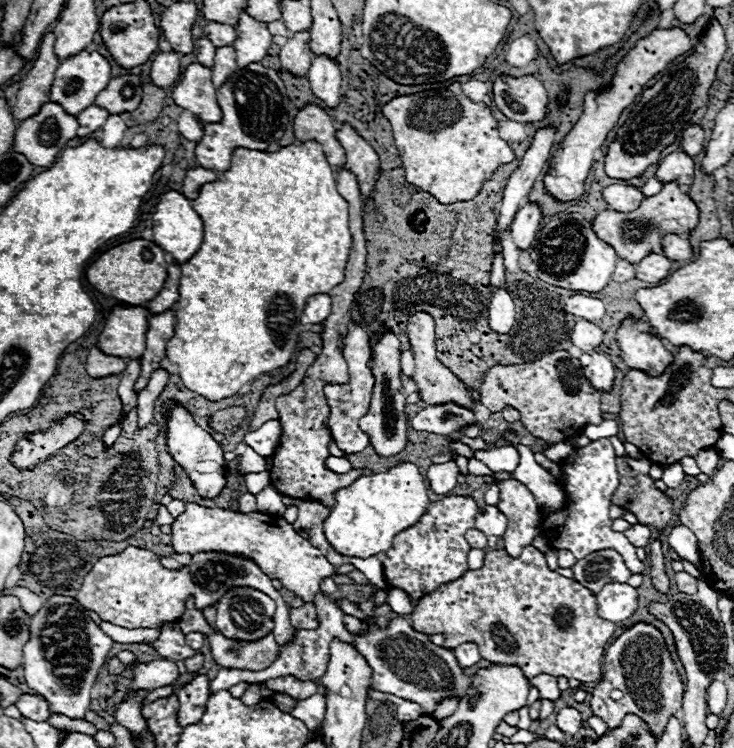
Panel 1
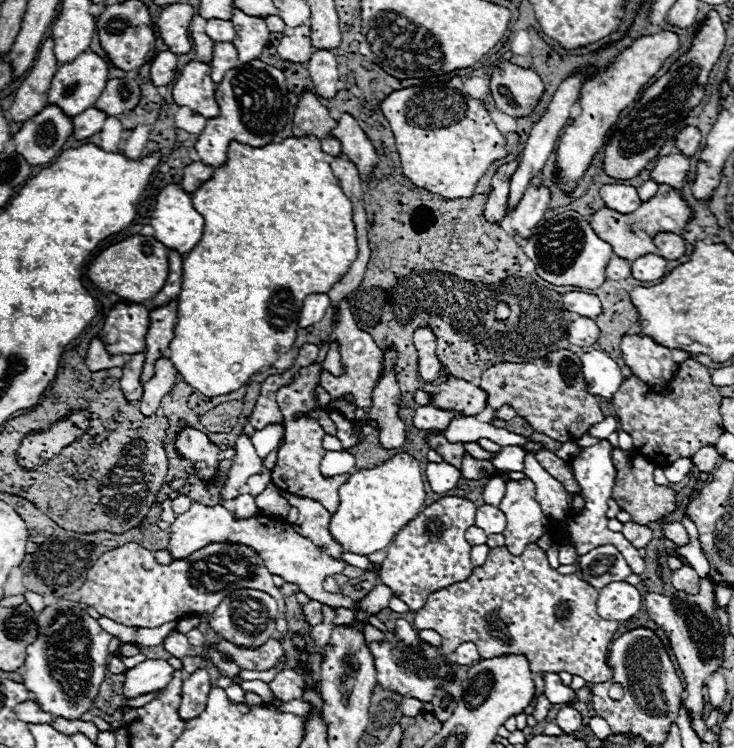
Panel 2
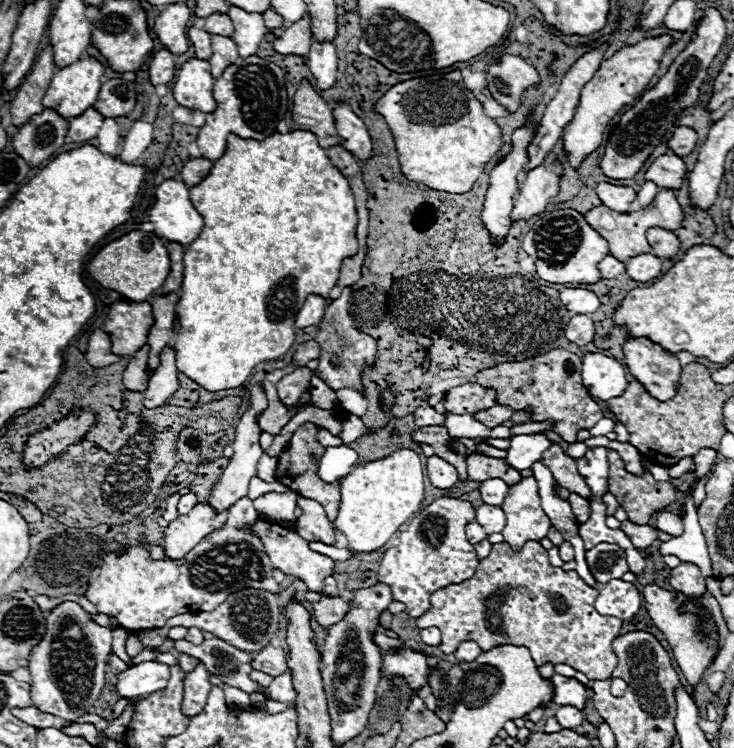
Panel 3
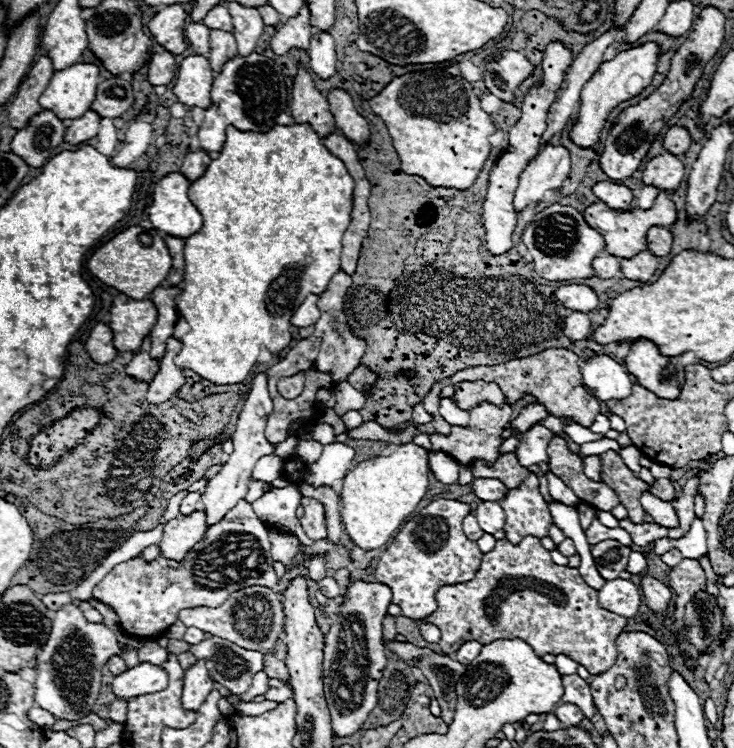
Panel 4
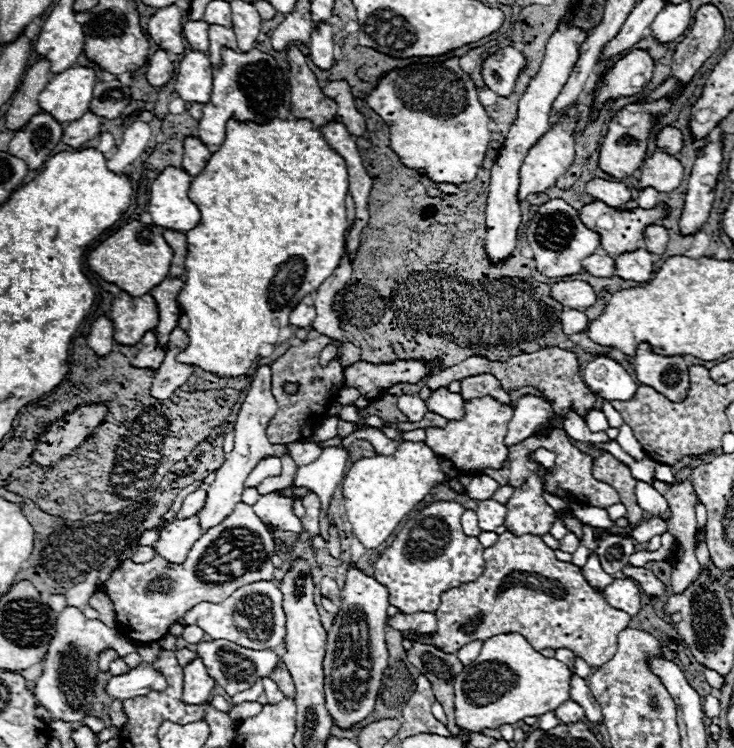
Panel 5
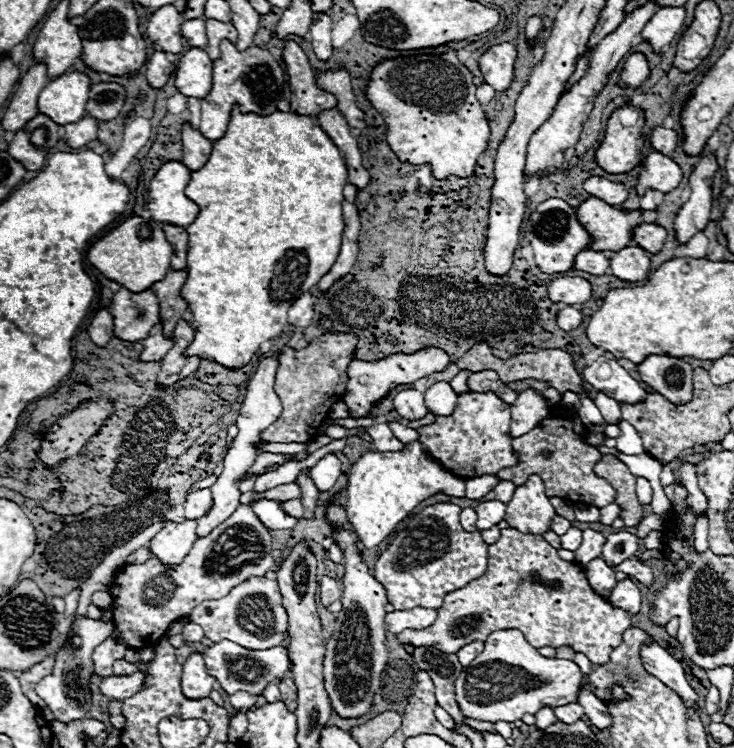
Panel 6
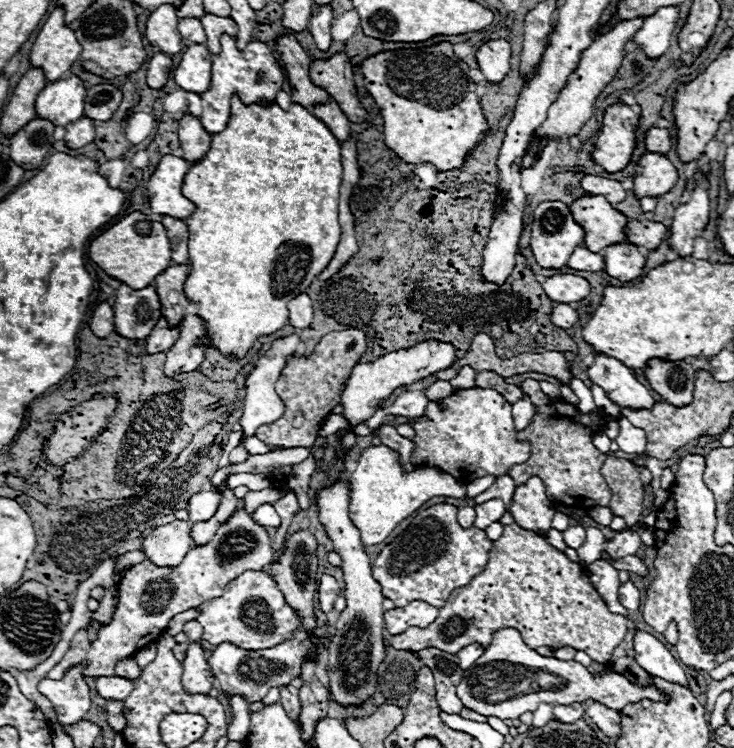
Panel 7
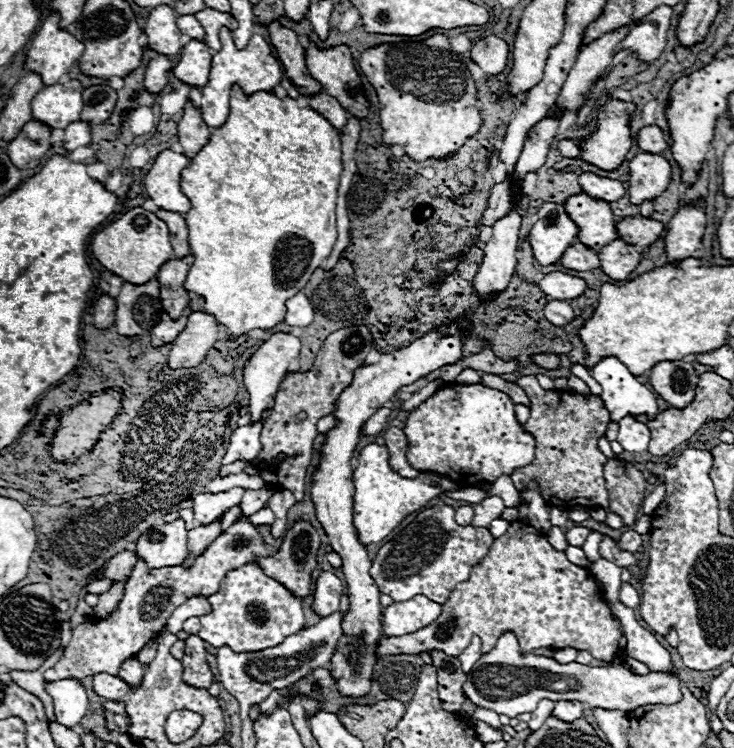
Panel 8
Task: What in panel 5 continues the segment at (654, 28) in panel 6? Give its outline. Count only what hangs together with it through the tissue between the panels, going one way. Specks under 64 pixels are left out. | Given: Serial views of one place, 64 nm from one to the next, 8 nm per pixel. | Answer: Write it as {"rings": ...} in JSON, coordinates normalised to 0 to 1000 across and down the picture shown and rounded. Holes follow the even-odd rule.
{"rings":[[[932,3],[932,5],[907,5],[896,21],[891,24],[891,29],[886,32],[886,45],[907,59],[907,56],[916,56],[921,53],[924,48],[932,45],[932,40],[937,37],[940,32],[940,5]]]}

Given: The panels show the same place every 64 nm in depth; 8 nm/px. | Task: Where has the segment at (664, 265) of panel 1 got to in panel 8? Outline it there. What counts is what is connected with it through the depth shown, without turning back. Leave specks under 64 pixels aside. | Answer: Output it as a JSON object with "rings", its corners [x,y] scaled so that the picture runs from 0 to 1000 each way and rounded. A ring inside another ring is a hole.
{"rings":[[[837,321],[812,340],[817,345],[817,361],[834,374],[853,374],[856,366],[872,353],[872,337],[850,321]]]}

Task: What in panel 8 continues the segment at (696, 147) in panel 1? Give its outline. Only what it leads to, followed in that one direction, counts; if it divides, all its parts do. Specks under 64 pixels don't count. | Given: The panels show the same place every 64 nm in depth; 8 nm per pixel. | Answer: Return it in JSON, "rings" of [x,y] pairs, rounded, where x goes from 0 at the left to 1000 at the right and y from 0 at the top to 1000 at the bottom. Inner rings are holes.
{"rings":[[[896,168],[872,171],[866,187],[869,187],[869,198],[875,203],[896,203],[896,206],[902,206],[910,198],[910,193],[905,187],[905,176]]]}

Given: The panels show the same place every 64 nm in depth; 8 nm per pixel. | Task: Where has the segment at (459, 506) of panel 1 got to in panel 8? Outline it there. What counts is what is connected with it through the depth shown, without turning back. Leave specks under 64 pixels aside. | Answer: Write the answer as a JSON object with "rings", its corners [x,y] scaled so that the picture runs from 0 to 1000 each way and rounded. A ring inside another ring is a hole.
{"rings":[[[610,674],[589,676],[572,684],[550,709],[526,725],[510,743],[504,770],[518,791],[534,797],[537,805],[550,805],[567,794],[605,807],[621,781],[638,775],[646,754],[662,743],[673,725],[665,706],[627,703],[619,698],[619,679]]]}

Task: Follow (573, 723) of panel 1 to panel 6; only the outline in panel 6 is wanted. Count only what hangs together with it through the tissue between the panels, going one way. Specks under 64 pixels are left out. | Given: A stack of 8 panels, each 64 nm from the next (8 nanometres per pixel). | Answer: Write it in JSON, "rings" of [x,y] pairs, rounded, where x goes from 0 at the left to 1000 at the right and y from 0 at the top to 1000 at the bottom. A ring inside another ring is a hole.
{"rings":[[[782,939],[782,941],[771,941],[771,944],[757,944],[755,955],[757,955],[757,960],[763,965],[779,968],[779,965],[785,965],[785,963],[790,963],[796,957],[796,949],[793,949],[793,944],[787,939]]]}

